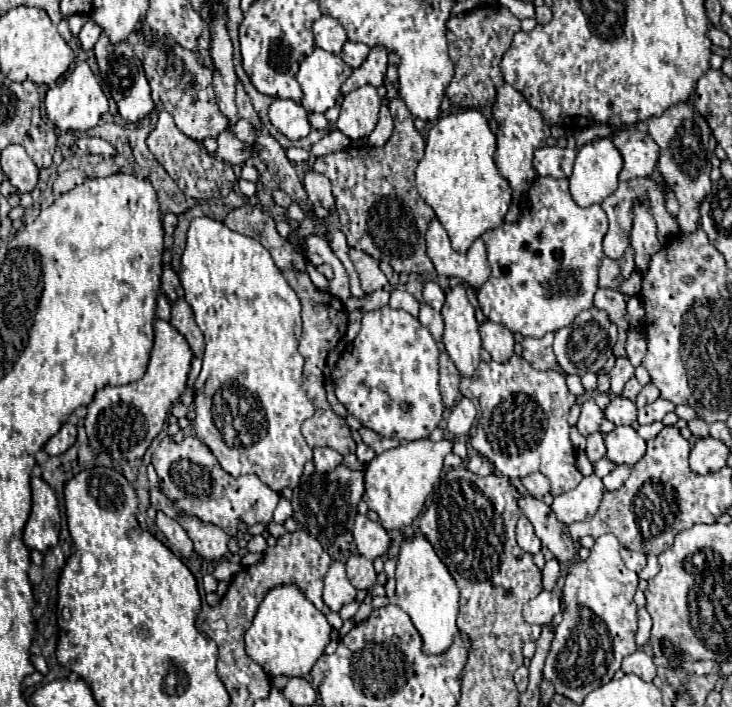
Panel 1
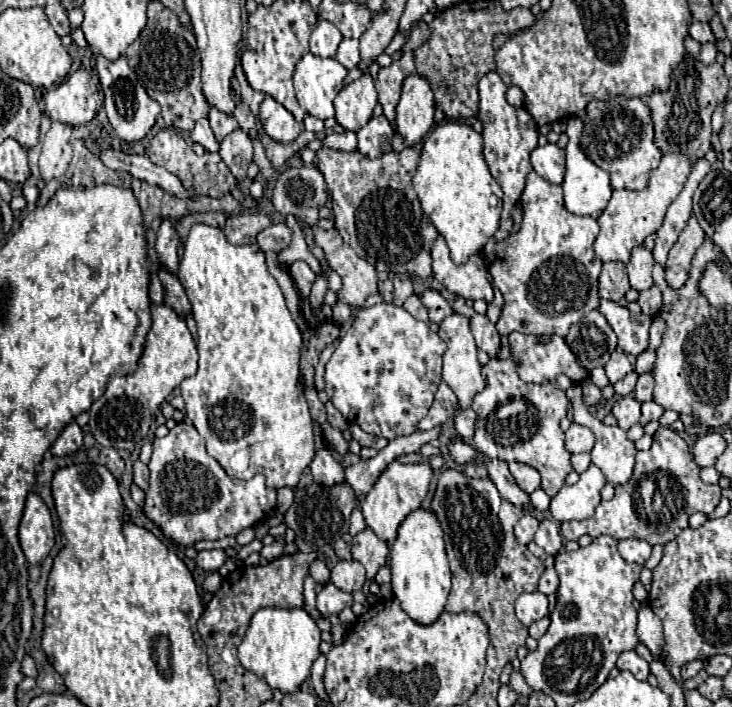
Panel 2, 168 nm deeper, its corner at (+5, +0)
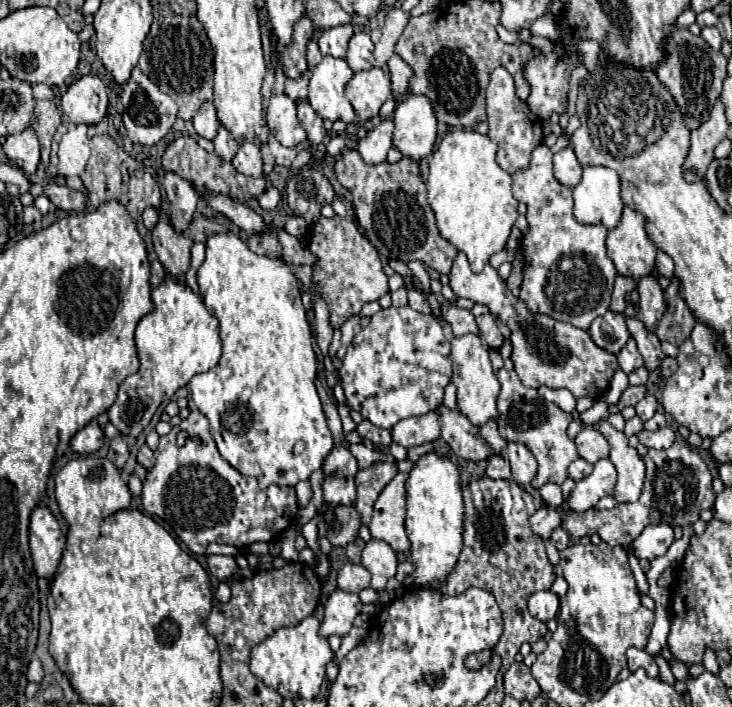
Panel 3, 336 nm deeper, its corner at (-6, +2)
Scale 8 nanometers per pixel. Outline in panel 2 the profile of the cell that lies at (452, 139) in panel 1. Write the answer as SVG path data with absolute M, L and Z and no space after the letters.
M447 122L425 136L413 188L423 212L445 238L455 264L465 264L469 256L481 252L499 228L503 192L485 164L481 134L465 124Z

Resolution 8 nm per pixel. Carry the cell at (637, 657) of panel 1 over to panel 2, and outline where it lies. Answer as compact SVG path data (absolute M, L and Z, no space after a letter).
M623 652L617 660L617 668L619 670L629 670L637 680L647 680L649 676L649 664L637 656L637 652Z

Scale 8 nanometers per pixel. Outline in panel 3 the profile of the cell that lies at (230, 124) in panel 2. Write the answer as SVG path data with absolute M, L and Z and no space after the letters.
M220 126L218 128L218 136L216 136L216 140L214 140L214 146L216 146L216 154L220 156L220 158L224 158L224 160L232 160L232 156L236 154L236 150L238 150L238 140L224 128L224 126Z

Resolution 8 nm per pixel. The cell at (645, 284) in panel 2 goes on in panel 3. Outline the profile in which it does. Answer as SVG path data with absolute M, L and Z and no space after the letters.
M646 274L638 280L638 294L640 294L640 312L638 318L646 324L648 330L654 330L660 322L662 314L666 312L666 302L658 280L652 274Z

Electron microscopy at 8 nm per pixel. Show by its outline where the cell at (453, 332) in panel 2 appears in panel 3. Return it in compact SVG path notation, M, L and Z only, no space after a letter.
M466 334L452 338L452 362L454 362L454 374L452 382L458 390L458 410L474 424L480 426L496 416L496 394L500 390L500 384L494 376L488 348L482 346L482 340L478 334Z

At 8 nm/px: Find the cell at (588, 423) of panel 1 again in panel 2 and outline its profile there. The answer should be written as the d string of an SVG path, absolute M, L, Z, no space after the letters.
M571 424L571 428L565 432L565 448L571 454L579 454L579 452L589 452L593 448L595 436L587 426L581 424Z

